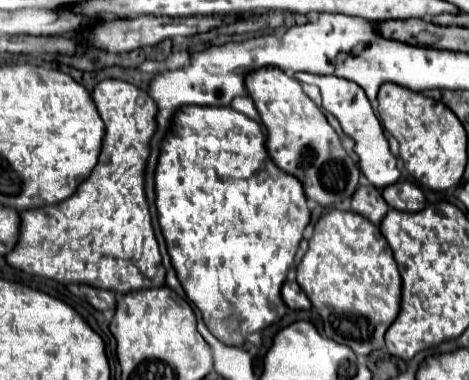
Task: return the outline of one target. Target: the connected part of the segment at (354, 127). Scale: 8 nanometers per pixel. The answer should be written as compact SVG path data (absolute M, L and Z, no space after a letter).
M295 73L295 79L301 83L311 83L311 85L319 87L321 99L323 99L323 109L333 113L339 119L343 131L355 141L355 153L359 155L361 171L373 187L385 189L385 187L393 185L395 181L399 181L401 173L397 169L397 159L389 151L389 143L383 135L383 127L381 127L379 119L375 117L365 91L359 85L355 85L353 81L335 77L335 75L333 77L325 77L325 75L321 77L321 75L313 75L313 73Z

